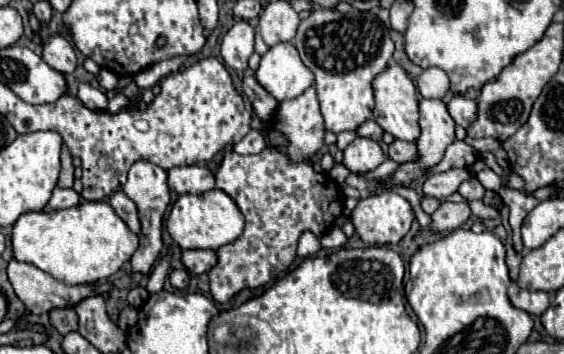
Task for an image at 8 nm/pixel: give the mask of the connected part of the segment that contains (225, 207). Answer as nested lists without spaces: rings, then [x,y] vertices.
[[[220,189],[206,191],[202,195],[184,193],[172,205],[168,215],[168,233],[182,249],[218,249],[240,237],[244,229],[244,217],[236,203]]]

